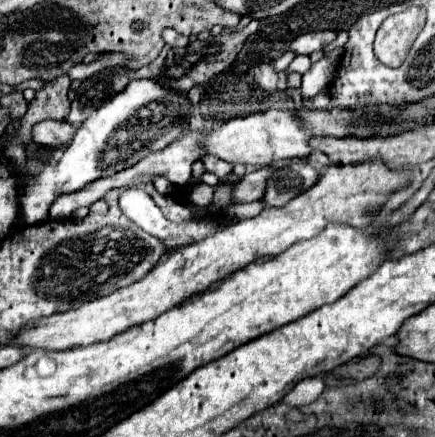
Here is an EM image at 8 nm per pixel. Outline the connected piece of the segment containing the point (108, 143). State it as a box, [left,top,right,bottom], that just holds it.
[20,78,192,224]

